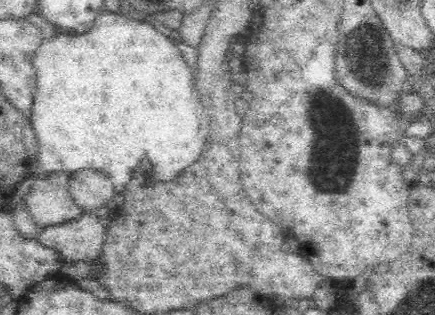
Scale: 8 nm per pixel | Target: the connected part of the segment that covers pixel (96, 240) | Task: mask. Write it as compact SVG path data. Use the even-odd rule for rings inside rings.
M83 212L80 217L65 224L41 228L38 241L60 252L66 261L88 262L102 251L104 224L95 212Z

